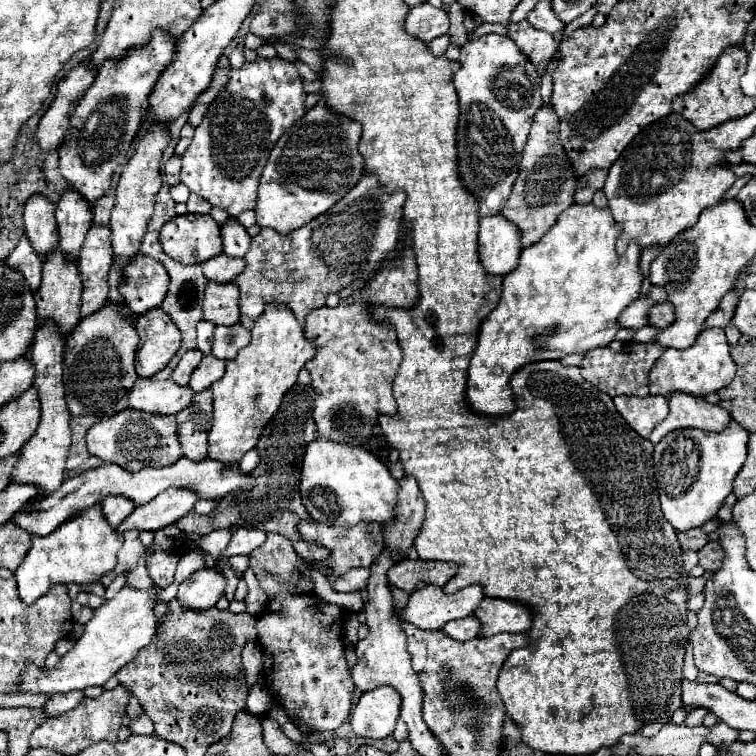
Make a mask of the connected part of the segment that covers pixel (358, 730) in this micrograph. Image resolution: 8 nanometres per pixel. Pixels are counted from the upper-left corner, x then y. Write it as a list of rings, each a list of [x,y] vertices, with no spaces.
[[[388,685],[362,693],[350,719],[354,733],[372,739],[390,737],[400,715],[400,703],[398,691]]]

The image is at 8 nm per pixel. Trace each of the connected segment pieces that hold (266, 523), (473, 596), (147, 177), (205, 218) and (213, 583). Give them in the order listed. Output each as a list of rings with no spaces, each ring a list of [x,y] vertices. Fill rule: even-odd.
[[[292,387],[286,393],[286,399],[282,401],[282,407],[274,415],[274,419],[266,425],[266,431],[262,433],[262,439],[258,441],[256,451],[260,453],[262,461],[254,469],[256,487],[250,491],[250,495],[234,495],[234,499],[222,499],[220,507],[214,509],[210,515],[200,517],[196,511],[190,511],[186,517],[182,517],[176,525],[182,533],[198,533],[208,535],[216,529],[228,529],[232,525],[244,527],[244,529],[260,529],[264,533],[280,533],[286,539],[294,541],[294,549],[297,554],[311,562],[328,559],[330,551],[326,547],[300,539],[298,523],[308,521],[310,515],[300,499],[300,471],[302,471],[302,455],[306,451],[306,445],[318,439],[318,431],[312,421],[312,407],[314,405],[314,389],[312,387]]]
[[[424,585],[422,589],[416,589],[406,607],[400,611],[394,611],[402,621],[412,623],[418,629],[440,629],[444,623],[452,619],[462,619],[474,613],[478,603],[482,601],[482,587],[470,585],[466,589],[456,591],[454,595],[446,595],[440,587]]]
[[[152,123],[148,133],[140,139],[132,159],[124,165],[118,187],[116,187],[116,205],[114,205],[114,215],[110,217],[110,231],[112,231],[112,249],[114,249],[114,263],[112,263],[112,271],[110,271],[110,293],[108,293],[108,301],[116,301],[122,303],[122,295],[118,291],[118,283],[120,283],[120,271],[122,265],[128,263],[132,259],[132,255],[138,253],[142,235],[146,231],[146,223],[150,219],[150,215],[154,213],[154,195],[160,191],[162,179],[160,179],[160,157],[164,153],[164,149],[170,143],[170,131],[164,123]]]
[[[178,215],[160,231],[166,255],[184,265],[204,263],[222,253],[220,225],[210,215]]]
[[[200,569],[180,583],[176,599],[182,607],[204,611],[216,605],[216,601],[224,595],[224,587],[226,587],[226,579],[220,571]]]

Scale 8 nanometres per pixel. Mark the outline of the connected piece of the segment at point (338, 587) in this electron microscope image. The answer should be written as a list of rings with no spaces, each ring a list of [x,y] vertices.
[[[350,569],[346,575],[338,575],[338,577],[328,579],[328,581],[330,581],[334,591],[348,593],[348,591],[360,591],[362,587],[366,587],[368,577],[370,577],[368,569]]]

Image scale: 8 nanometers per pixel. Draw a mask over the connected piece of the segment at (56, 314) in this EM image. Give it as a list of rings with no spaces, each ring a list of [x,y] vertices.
[[[56,245],[50,255],[44,259],[44,273],[42,273],[42,285],[34,293],[36,305],[38,305],[38,321],[44,319],[56,319],[60,333],[68,335],[78,323],[80,323],[80,291],[82,291],[82,279],[78,271],[78,263],[74,259],[66,259],[66,255]]]

